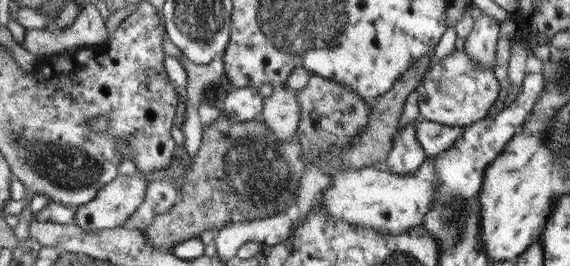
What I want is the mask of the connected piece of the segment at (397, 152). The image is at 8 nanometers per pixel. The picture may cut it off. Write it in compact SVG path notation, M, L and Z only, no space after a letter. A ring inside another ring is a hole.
M421 118L410 121L393 137L393 146L386 160L389 171L395 174L409 174L416 171L427 158L426 152L416 137L417 123Z

